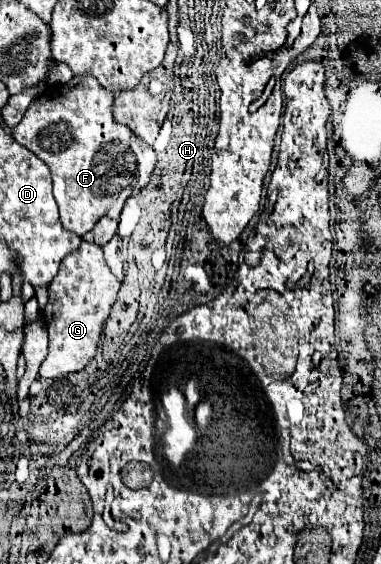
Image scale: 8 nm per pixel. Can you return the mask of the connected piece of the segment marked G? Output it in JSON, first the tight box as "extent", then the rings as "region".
{"extent":[40,241,120,379],"region":[[[82,241],[74,253],[62,259],[58,275],[48,285],[50,299],[42,311],[42,321],[50,335],[50,353],[40,365],[40,377],[58,379],[68,373],[82,371],[92,361],[118,289],[120,281],[108,269],[100,245]]]}

